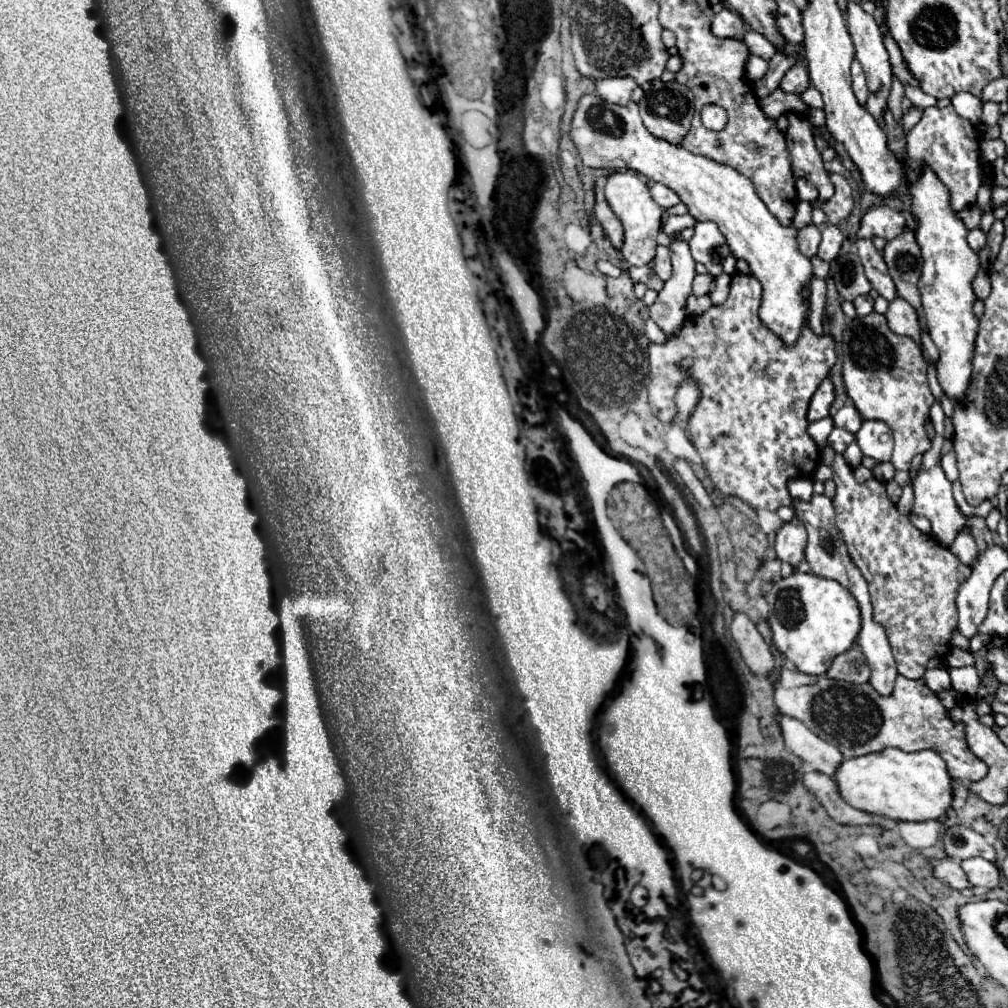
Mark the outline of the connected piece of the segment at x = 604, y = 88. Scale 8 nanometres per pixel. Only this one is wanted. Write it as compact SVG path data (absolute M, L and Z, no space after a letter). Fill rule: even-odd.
M631 77L601 79L601 81L595 81L595 85L597 85L599 97L615 105L627 105L631 101L633 89L637 87L637 83Z

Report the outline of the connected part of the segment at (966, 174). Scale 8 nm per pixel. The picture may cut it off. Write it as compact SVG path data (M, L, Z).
M923 113L921 121L907 133L907 153L911 167L917 171L921 165L929 165L949 187L951 207L955 211L961 211L977 201L977 191L981 187L979 141L981 137L977 135L975 127L957 113Z

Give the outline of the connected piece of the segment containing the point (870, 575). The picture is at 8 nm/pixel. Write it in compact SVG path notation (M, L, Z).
M835 455L833 461L833 481L837 485L833 507L835 507L835 525L849 549L853 563L859 567L861 575L869 583L869 593L875 609L875 619L885 627L893 657L897 661L897 671L909 679L917 679L925 673L927 659L941 659L949 653L951 633L957 629L957 607L955 597L959 585L969 577L971 567L961 563L947 547L937 545L927 535L923 535L909 517L901 515L895 503L887 497L885 483L871 477L865 483L857 483L853 469L847 465L843 455Z

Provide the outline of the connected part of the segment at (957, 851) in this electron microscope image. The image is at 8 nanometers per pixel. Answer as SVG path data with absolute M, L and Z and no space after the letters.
M965 825L947 827L941 837L941 843L945 855L955 861L969 857L983 857L987 861L995 861L995 849L983 839L983 835L975 833Z

